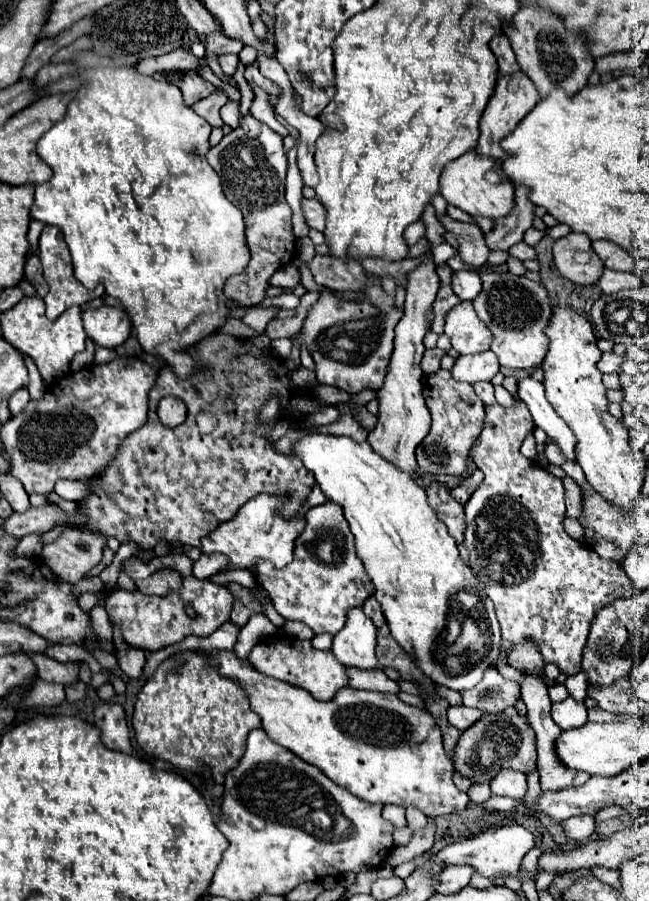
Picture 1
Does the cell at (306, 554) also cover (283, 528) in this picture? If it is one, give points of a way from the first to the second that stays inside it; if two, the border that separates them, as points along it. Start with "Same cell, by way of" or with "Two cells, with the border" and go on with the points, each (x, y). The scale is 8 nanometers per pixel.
Two cells, with the border (282, 568), (293, 561), (295, 542), (297, 541), (297, 538), (304, 532), (306, 526), (305, 516), (307, 513)

